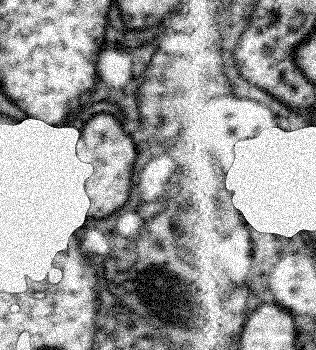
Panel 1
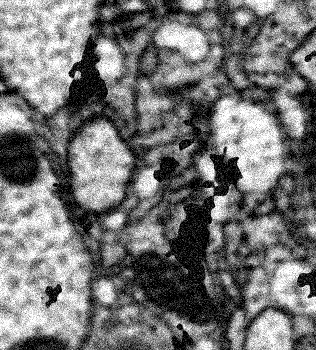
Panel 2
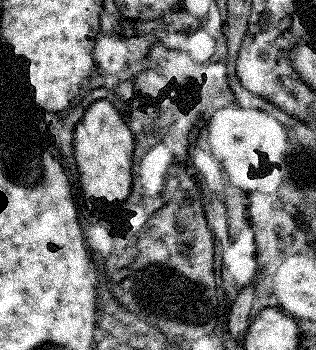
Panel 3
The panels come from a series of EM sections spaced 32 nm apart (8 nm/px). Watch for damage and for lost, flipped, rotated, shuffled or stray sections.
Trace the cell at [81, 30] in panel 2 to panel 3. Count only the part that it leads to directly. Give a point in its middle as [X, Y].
[52, 19]

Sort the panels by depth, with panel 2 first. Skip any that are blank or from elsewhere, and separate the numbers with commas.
2, 1, 3

